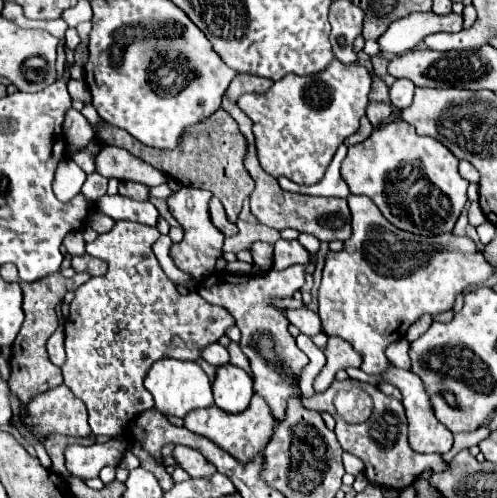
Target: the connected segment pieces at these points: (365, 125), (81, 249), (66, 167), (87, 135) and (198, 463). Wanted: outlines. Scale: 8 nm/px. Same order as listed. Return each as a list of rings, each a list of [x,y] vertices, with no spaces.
[[[364,116],[362,120],[360,120],[360,128],[358,128],[358,132],[356,134],[352,134],[350,138],[346,138],[346,146],[352,146],[352,144],[358,144],[358,142],[364,142],[368,136],[370,136],[370,132],[374,130],[374,126],[368,122],[368,118]]]
[[[70,232],[64,238],[64,246],[66,246],[68,254],[72,254],[72,256],[82,256],[86,252],[86,242],[82,238],[82,232]]]
[[[64,160],[58,170],[56,170],[56,178],[54,178],[54,194],[58,196],[58,200],[62,202],[68,202],[70,198],[74,198],[82,184],[86,180],[86,174],[84,170],[72,162],[72,160]]]
[[[74,108],[66,112],[64,134],[66,134],[66,142],[76,148],[84,148],[90,140],[94,140],[94,130],[90,128],[88,120]]]
[[[176,446],[174,448],[174,458],[192,478],[210,478],[212,474],[216,474],[216,468],[194,448]]]

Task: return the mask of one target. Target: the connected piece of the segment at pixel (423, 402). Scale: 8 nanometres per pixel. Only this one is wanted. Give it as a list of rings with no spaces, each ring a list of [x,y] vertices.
[[[348,368],[346,372],[350,378],[362,380],[362,382],[370,382],[374,386],[378,386],[380,380],[386,380],[386,382],[392,382],[396,388],[400,388],[400,392],[402,392],[402,403],[408,420],[408,438],[410,438],[410,446],[416,452],[422,452],[422,454],[428,454],[428,452],[446,454],[452,448],[452,432],[446,426],[442,426],[442,422],[438,422],[438,418],[434,414],[434,408],[432,408],[432,402],[430,402],[430,396],[426,392],[426,386],[418,378],[418,374],[414,374],[410,370],[400,370],[400,368],[390,370],[390,374],[380,374],[380,376],[374,376],[374,378],[370,378],[360,368]]]

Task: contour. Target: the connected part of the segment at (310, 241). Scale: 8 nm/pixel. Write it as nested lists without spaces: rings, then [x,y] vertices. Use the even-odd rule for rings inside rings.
[[[300,234],[300,236],[298,236],[298,242],[300,242],[310,254],[316,254],[318,248],[320,248],[320,240],[314,238],[314,236],[310,236],[310,234]]]

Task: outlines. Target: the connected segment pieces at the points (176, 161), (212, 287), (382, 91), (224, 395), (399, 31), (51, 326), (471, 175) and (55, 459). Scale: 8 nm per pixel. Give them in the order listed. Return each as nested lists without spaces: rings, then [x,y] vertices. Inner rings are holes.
[[[218,110],[216,114],[206,118],[206,122],[198,122],[198,126],[194,126],[194,130],[190,130],[190,134],[182,138],[182,146],[178,146],[178,150],[154,150],[138,142],[136,138],[130,138],[126,130],[118,130],[106,122],[96,130],[96,138],[102,144],[114,144],[114,146],[126,148],[130,154],[144,158],[144,162],[152,164],[154,168],[164,172],[168,178],[174,178],[184,186],[210,190],[224,204],[230,222],[236,222],[244,198],[248,198],[250,192],[254,190],[254,180],[244,168],[248,140],[244,138],[238,124],[226,110]]]
[[[294,264],[284,270],[268,270],[266,274],[248,274],[248,276],[232,276],[228,272],[214,272],[206,280],[198,284],[198,294],[216,306],[226,308],[234,318],[236,326],[242,332],[240,348],[248,356],[254,376],[254,390],[256,394],[262,394],[268,402],[268,406],[274,410],[274,418],[282,420],[282,414],[286,410],[286,400],[290,394],[298,394],[298,374],[308,362],[306,354],[296,346],[292,334],[288,332],[286,322],[286,310],[272,306],[274,298],[292,298],[296,290],[304,286],[304,276],[310,270],[308,264]],[[260,344],[272,344],[272,356],[266,358],[260,354]]]
[[[374,76],[374,80],[372,80],[372,90],[370,90],[368,98],[369,101],[384,102],[384,104],[388,104],[388,106],[392,108],[394,116],[400,118],[400,108],[396,108],[396,106],[390,102],[390,90],[388,90],[388,86],[386,86],[378,76]]]
[[[232,364],[220,366],[216,370],[216,380],[212,388],[216,406],[222,408],[224,412],[234,412],[234,414],[244,412],[250,406],[254,394],[252,376]]]
[[[426,12],[426,14],[410,14],[406,18],[400,18],[398,22],[394,22],[380,38],[380,50],[382,52],[390,52],[390,54],[402,54],[406,50],[416,48],[416,44],[420,44],[428,34],[436,34],[436,32],[460,32],[464,24],[464,18],[460,14],[434,14],[434,12]]]
[[[54,272],[38,282],[30,282],[30,284],[22,284],[22,292],[24,292],[24,324],[18,332],[18,338],[12,344],[12,358],[10,358],[10,368],[12,368],[12,376],[8,380],[10,390],[22,400],[22,410],[26,410],[26,402],[42,392],[42,390],[50,390],[62,384],[62,370],[58,366],[54,366],[48,358],[48,350],[46,350],[46,342],[48,338],[54,334],[54,330],[58,328],[58,316],[56,316],[56,306],[64,300],[64,294],[70,290],[76,290],[80,284],[88,282],[92,276],[88,272],[80,272],[74,274],[72,278],[64,278],[60,272]]]
[[[460,160],[460,174],[462,174],[462,178],[466,178],[468,182],[474,182],[474,184],[478,184],[478,180],[480,180],[478,170],[468,160]]]
[[[58,436],[58,438],[46,438],[44,448],[46,448],[48,456],[52,458],[52,470],[54,470],[60,478],[68,478],[68,476],[70,476],[68,470],[66,470],[66,466],[64,466],[64,450],[66,450],[70,444],[78,444],[78,442],[84,444],[84,442],[90,442],[90,438],[88,438],[88,440],[62,438],[62,436]]]

